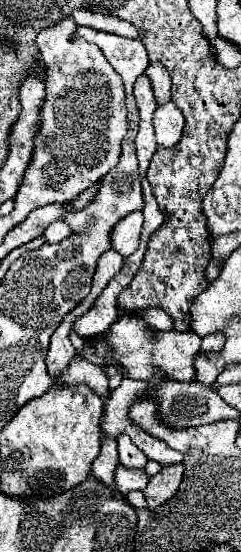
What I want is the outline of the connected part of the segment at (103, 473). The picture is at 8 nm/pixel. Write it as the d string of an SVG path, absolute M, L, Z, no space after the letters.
M102 437L102 449L100 455L96 457L94 465L92 465L92 475L96 479L100 479L102 483L106 483L108 487L114 489L116 497L124 497L116 487L114 487L114 471L118 465L118 451L116 451L116 439L114 437Z

